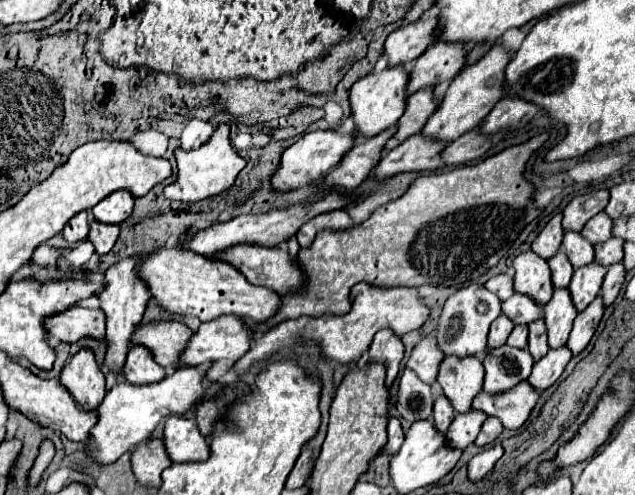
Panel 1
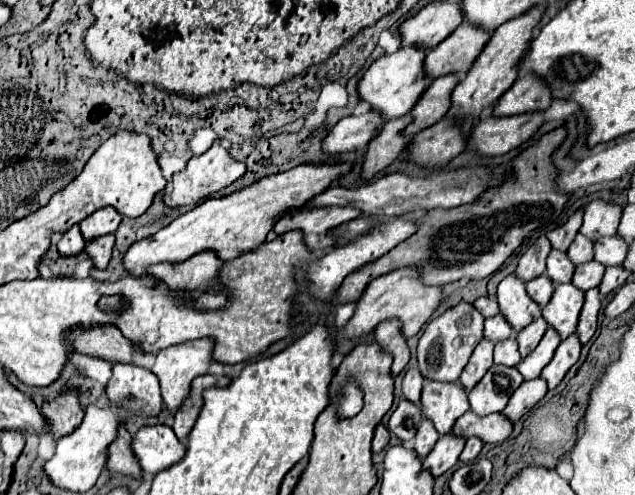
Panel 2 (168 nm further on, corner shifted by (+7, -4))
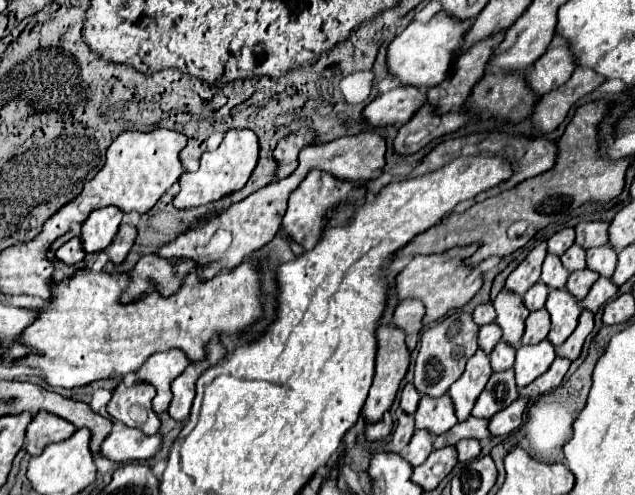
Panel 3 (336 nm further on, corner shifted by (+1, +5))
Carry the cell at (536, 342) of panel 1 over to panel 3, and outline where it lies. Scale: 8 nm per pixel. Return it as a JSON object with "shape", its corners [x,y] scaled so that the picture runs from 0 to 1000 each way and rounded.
{"shape":[[[858,622],[849,630],[836,630],[830,638],[827,675],[824,675],[820,691],[824,695],[849,695],[865,675],[865,659],[868,659],[868,646],[865,646],[865,634]]]}

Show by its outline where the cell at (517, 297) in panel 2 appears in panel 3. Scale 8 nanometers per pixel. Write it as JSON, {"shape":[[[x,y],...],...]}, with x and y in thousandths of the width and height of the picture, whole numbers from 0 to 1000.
{"shape":[[[789,586],[786,598],[776,606],[780,630],[783,630],[783,659],[789,663],[789,687],[814,699],[820,695],[820,679],[824,679],[824,663],[827,663],[827,642],[833,638],[830,622],[824,618],[820,598]]]}

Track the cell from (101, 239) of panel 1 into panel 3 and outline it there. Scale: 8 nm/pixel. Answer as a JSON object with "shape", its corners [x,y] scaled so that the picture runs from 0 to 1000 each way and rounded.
{"shape":[[[191,453],[187,457],[187,469],[184,469],[181,485],[165,505],[172,513],[172,521],[175,521],[178,533],[191,533],[200,521],[203,505],[206,505],[206,497],[213,489],[213,473],[216,473],[216,461],[213,457],[206,457],[206,453]]]}

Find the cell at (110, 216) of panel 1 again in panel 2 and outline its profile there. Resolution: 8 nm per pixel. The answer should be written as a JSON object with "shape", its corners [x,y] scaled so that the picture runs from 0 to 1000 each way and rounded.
{"shape":[[[162,418],[162,426],[150,426],[146,434],[140,434],[140,442],[131,442],[124,459],[131,467],[131,479],[140,487],[159,475],[181,471],[187,451],[191,451],[191,434],[178,426],[178,418]]]}

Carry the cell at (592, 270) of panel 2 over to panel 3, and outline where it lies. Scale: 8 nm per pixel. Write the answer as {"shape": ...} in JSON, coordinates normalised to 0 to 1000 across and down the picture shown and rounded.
{"shape":[[[912,545],[912,549],[902,549],[902,554],[896,558],[890,582],[893,582],[893,590],[899,590],[909,606],[918,606],[918,602],[928,594],[934,570],[937,570],[937,549],[931,549],[931,545],[928,545],[928,549],[924,549],[924,545]]]}

